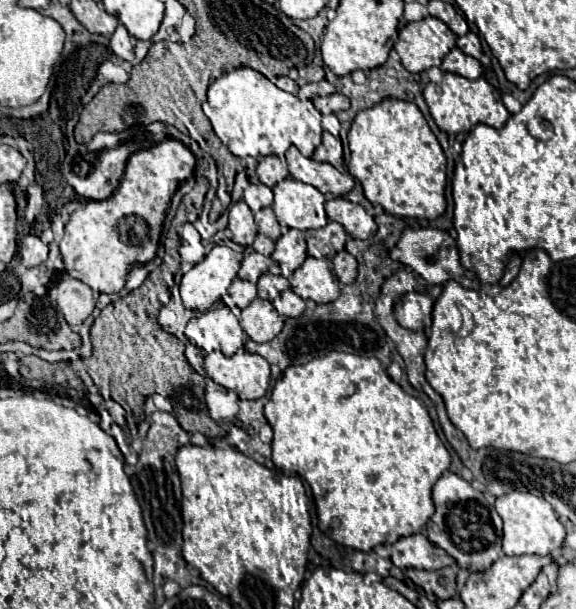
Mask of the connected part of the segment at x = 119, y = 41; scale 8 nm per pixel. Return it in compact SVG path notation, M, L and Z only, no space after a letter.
M119 24L115 28L115 32L111 34L111 48L113 48L113 52L119 58L123 58L123 60L135 60L131 36L129 36L129 32L127 32L127 28L123 24Z

